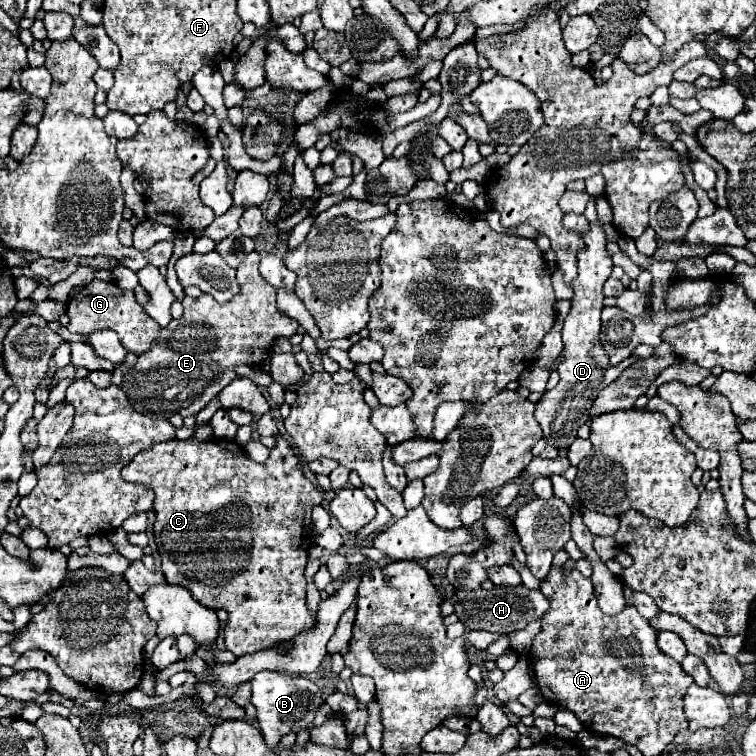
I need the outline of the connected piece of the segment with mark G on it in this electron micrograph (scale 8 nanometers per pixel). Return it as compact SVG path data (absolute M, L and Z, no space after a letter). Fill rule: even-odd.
M92 280L90 284L86 284L78 296L68 300L68 330L70 332L78 332L78 334L92 334L96 330L104 330L110 328L120 336L122 346L128 352L136 352L136 354L144 354L150 344L154 344L160 336L160 326L144 312L144 308L136 302L134 290L122 290L120 286L116 286L114 282L102 282L102 280Z

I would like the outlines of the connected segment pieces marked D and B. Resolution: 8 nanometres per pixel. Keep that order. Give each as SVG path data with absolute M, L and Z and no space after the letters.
M590 222L590 232L584 236L584 242L586 242L586 250L578 252L578 278L572 282L572 288L574 288L572 310L566 316L564 330L562 330L564 360L556 368L560 374L560 382L556 384L554 390L548 390L540 398L534 412L534 418L544 430L544 438L548 440L548 444L556 448L564 448L574 442L576 432L590 418L588 410L596 400L598 392L620 376L620 364L612 366L608 362L608 356L598 340L600 312L604 308L602 286L612 272L612 260L606 254L606 236L600 222L598 224Z
M258 672L252 680L252 704L258 712L258 724L268 748L278 750L280 738L288 732L300 732L302 728L312 726L318 708L324 704L324 692L316 686L314 680L306 676L284 676L284 672Z

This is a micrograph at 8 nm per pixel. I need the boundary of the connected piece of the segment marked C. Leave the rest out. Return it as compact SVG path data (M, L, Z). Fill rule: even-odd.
M188 438L160 442L138 452L122 476L128 482L140 482L154 490L154 538L162 558L164 578L170 584L188 588L200 604L228 612L224 642L234 656L264 650L280 640L290 640L296 632L304 632L304 628L312 628L314 618L306 608L308 582L304 578L304 566L308 546L312 544L310 512L312 506L322 502L322 494L304 478L300 460L284 438L276 442L264 464L250 460L236 440L198 442L196 438Z

